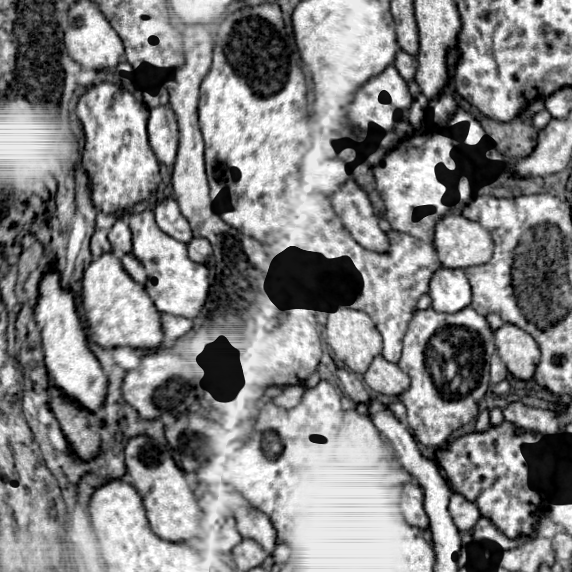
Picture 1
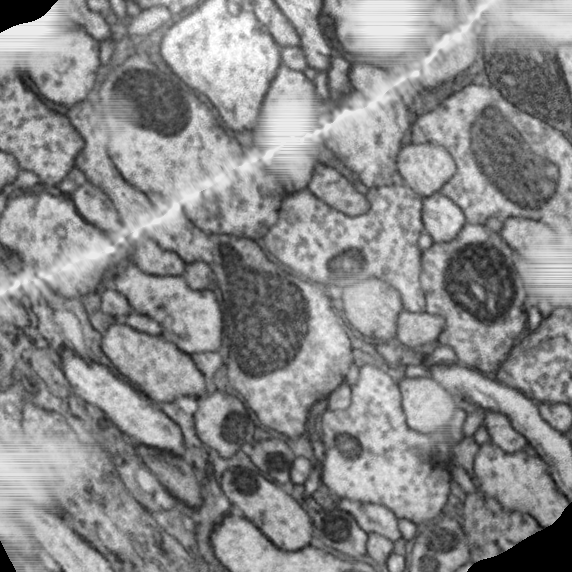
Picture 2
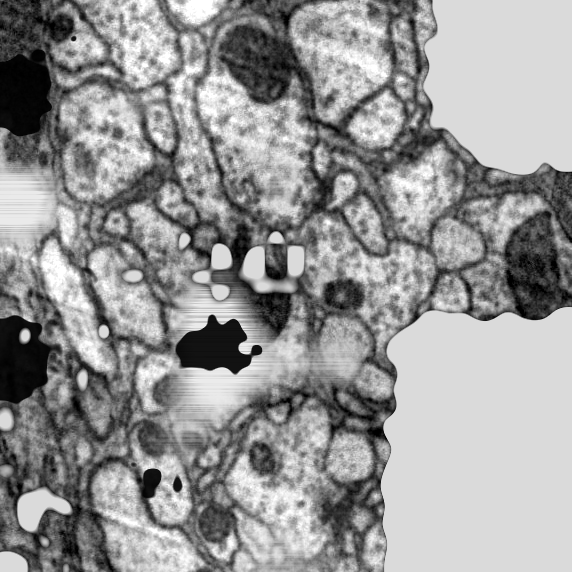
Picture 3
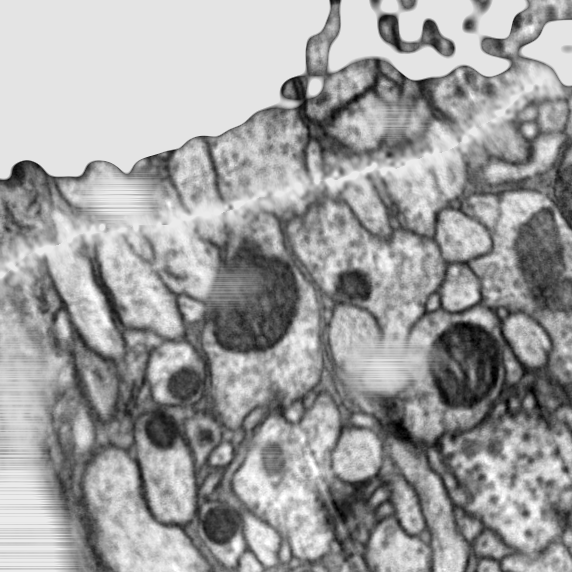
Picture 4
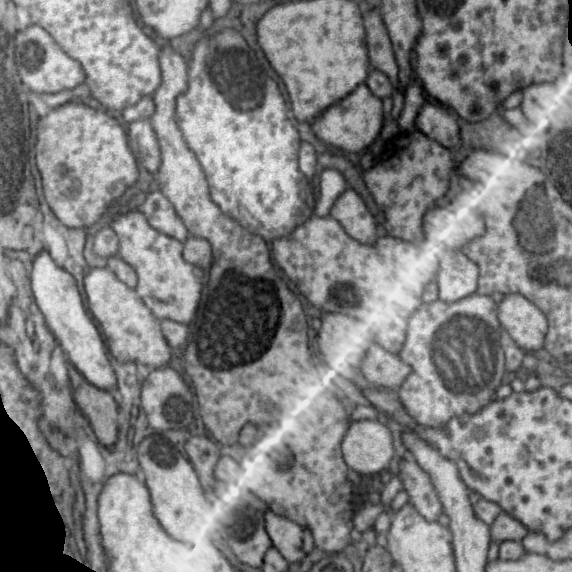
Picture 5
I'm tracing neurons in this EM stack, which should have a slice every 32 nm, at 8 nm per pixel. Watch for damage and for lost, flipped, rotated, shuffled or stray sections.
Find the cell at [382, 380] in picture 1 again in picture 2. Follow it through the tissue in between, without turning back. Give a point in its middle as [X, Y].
[419, 328]

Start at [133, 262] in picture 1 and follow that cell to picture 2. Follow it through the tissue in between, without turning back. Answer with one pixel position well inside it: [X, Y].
[144, 323]

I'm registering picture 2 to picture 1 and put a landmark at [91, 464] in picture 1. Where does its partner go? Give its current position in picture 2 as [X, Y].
[203, 514]

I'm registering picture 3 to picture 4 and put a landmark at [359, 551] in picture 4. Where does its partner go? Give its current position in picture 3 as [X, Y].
[353, 553]

